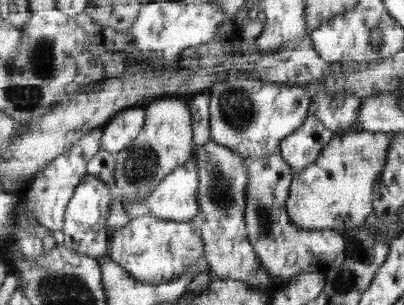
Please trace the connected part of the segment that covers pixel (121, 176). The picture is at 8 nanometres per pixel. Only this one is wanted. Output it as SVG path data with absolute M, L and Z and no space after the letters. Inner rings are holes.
M165 97L144 106L147 112L145 127L132 145L116 154L115 184L121 188L124 201L145 198L171 172L194 156L194 124L189 98Z

